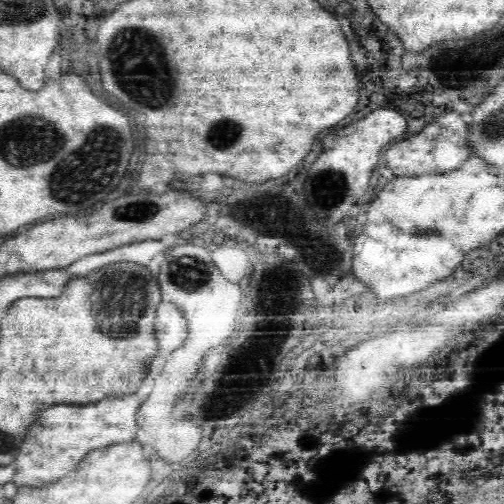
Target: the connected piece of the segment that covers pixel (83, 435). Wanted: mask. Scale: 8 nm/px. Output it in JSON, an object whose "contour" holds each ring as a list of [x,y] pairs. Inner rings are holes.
{"contour":[[[136,396],[120,400],[120,402],[100,402],[94,406],[64,406],[56,404],[46,408],[30,426],[28,436],[20,446],[20,454],[13,462],[15,466],[12,484],[18,488],[24,486],[42,486],[46,482],[54,482],[64,478],[68,472],[80,464],[82,456],[92,448],[106,446],[110,442],[132,438],[136,432],[134,414],[140,402]]]}

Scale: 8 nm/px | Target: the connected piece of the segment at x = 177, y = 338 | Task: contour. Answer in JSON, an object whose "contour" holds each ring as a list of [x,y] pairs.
{"contour":[[[162,302],[158,306],[158,322],[156,322],[162,348],[176,348],[188,336],[186,324],[188,320],[176,304]]]}

